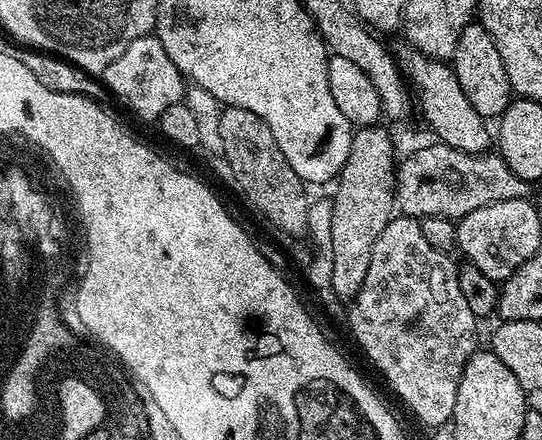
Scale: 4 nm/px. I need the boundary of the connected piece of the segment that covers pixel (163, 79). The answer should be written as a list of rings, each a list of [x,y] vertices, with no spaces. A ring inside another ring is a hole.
[[[155,34],[138,37],[138,41],[130,41],[126,45],[126,53],[118,57],[104,71],[102,82],[133,111],[140,119],[159,120],[170,105],[184,102],[186,80],[184,74],[166,57],[166,49],[162,49],[162,41]]]

